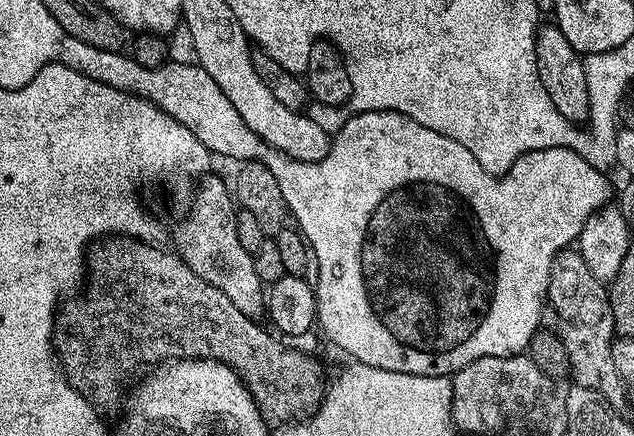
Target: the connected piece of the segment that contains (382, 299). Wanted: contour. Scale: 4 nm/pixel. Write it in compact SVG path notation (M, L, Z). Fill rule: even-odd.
M169 60L164 66L157 68L145 68L137 70L137 95L147 99L149 102L155 103L163 112L167 112L175 120L179 120L179 124L186 126L191 133L205 146L206 150L214 155L222 154L225 158L241 158L240 160L252 159L254 162L262 162L267 168L271 168L271 176L275 176L276 182L279 184L279 192L283 192L283 200L285 201L285 209L295 221L296 229L305 235L306 242L309 243L312 261L315 263L315 274L317 270L317 282L315 278L315 293L317 296L317 320L320 329L325 329L325 334L342 350L345 354L350 354L353 362L362 362L368 366L375 368L383 368L391 372L403 372L404 374L414 374L415 376L439 376L440 378L452 376L458 370L462 370L467 364L471 364L475 360L479 360L483 356L511 356L512 354L520 354L528 347L533 335L537 333L540 324L540 312L543 311L547 303L547 295L549 292L549 277L551 276L551 264L555 260L555 256L560 250L572 247L577 241L577 237L581 234L581 229L586 218L590 218L596 210L601 209L610 201L609 198L609 182L602 171L596 170L583 156L579 156L575 151L568 150L560 146L559 148L543 148L542 150L532 150L523 156L519 156L519 160L515 160L515 164L511 164L511 168L506 174L489 174L483 168L483 164L479 164L479 160L475 160L475 156L471 156L471 152L467 152L467 148L463 148L463 144L459 144L459 140L451 140L451 136L443 136L439 132L435 132L431 128L421 126L415 120L411 120L407 116L403 116L394 110L373 110L363 111L361 114L353 115L345 124L332 135L329 143L329 154L323 156L323 160L318 162L300 162L291 156L287 156L282 150L277 150L273 146L266 144L259 136L255 136L255 132L251 132L251 128L247 128L247 124L243 124L243 120L239 116L239 112L235 112L235 106L231 104L231 100L227 100L227 96L223 96L223 88L219 88L219 84L215 84L215 80L211 80L211 76L207 76L207 72L202 66L189 62L174 62Z

